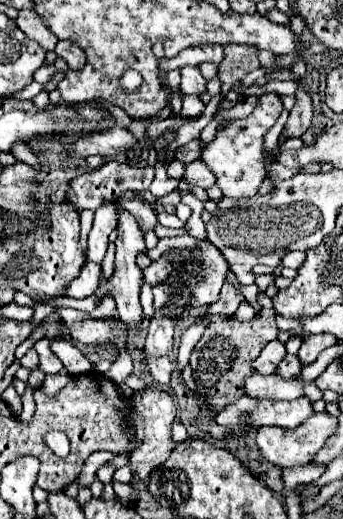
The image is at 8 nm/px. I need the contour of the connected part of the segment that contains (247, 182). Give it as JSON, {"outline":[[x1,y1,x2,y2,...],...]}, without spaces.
{"outline":[[262,93,258,95,254,111,246,119,228,119,216,131,212,143,208,143,202,151,202,161,206,167,216,175,216,185,222,189,224,197,230,199,248,199,256,195,256,187,266,177,266,163,264,163,264,137,274,127,278,115,282,113,284,105,278,93]]}

